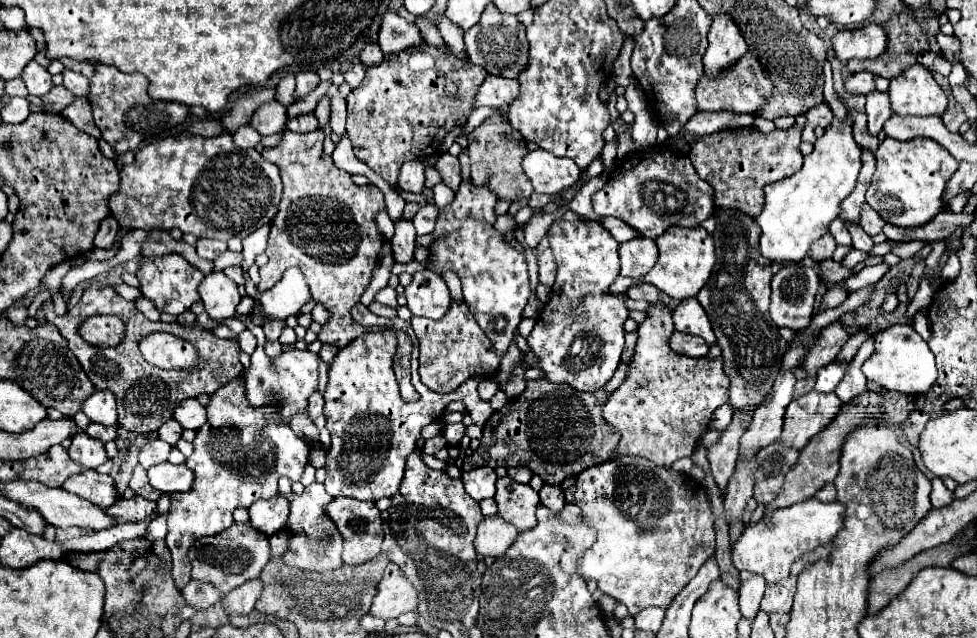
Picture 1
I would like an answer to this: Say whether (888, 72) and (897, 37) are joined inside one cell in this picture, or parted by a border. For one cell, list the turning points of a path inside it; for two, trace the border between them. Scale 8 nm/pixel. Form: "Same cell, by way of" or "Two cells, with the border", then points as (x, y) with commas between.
Same cell, by way of (892, 55)

